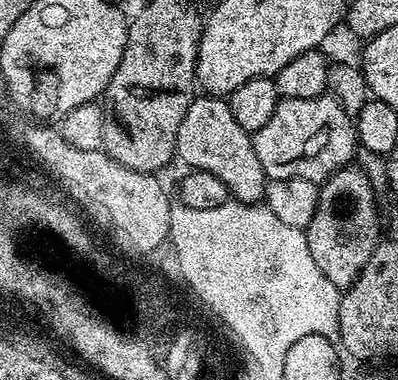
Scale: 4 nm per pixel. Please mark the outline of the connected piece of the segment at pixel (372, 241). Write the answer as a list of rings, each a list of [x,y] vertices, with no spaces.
[[[356,165],[334,172],[320,187],[316,212],[306,234],[315,264],[339,289],[346,289],[358,278],[376,245],[381,242],[376,199],[377,192],[373,191],[370,181]]]

